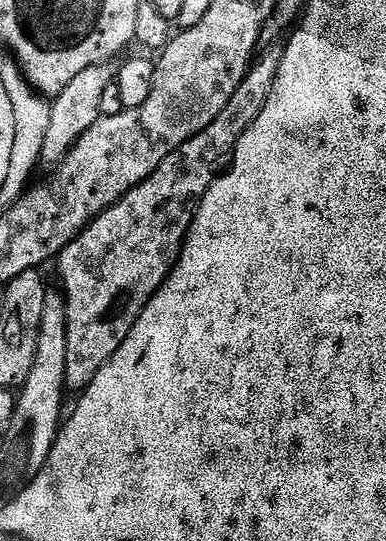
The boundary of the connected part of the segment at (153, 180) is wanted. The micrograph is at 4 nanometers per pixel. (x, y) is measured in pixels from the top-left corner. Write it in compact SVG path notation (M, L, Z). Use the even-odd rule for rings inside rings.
M278 45L267 46L250 64L244 81L228 97L228 105L220 109L220 114L208 129L196 133L184 145L175 151L170 151L164 161L140 185L136 185L116 205L112 205L104 213L100 213L89 223L77 237L68 244L56 260L60 273L58 279L60 290L66 300L66 324L68 325L68 359L66 365L67 392L81 393L104 369L104 365L124 345L128 333L132 333L132 325L144 313L148 301L162 288L163 281L170 276L170 271L182 252L182 244L190 231L190 222L198 209L198 202L208 193L208 189L216 178L219 170L218 162L229 160L234 153L234 147L244 137L248 125L260 117L260 109L268 101L272 93L272 85L276 81L276 73L280 69L283 48Z

